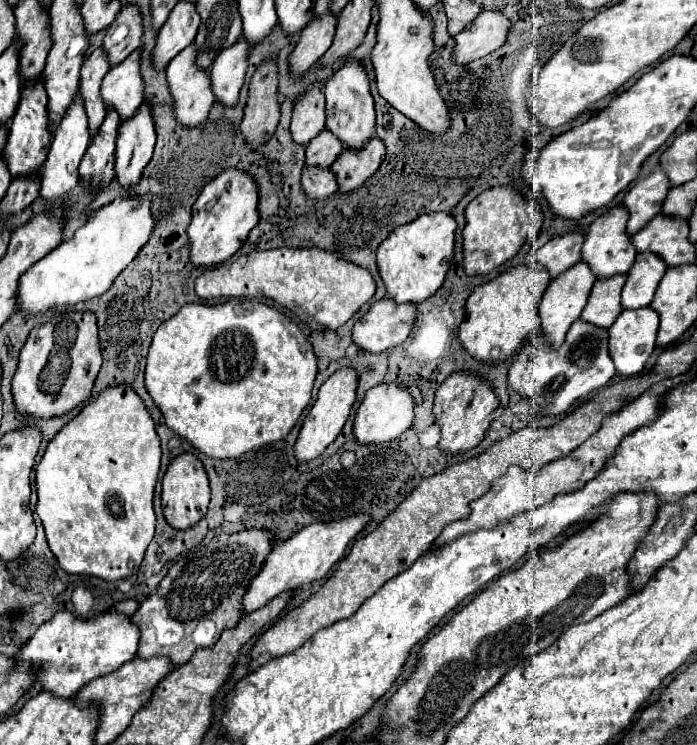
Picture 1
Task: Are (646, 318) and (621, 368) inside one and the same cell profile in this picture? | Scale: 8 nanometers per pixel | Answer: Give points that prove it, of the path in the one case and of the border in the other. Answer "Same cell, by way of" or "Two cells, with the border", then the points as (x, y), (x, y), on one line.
Same cell, by way of (636, 338)

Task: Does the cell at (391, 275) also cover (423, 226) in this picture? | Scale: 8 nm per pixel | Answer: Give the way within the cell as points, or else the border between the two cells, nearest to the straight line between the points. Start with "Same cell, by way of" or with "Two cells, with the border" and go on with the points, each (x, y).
Same cell, by way of (409, 251)

